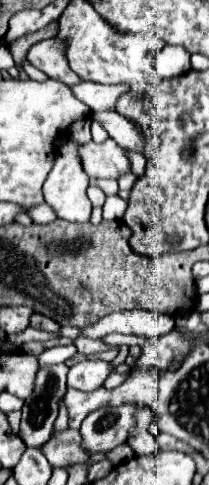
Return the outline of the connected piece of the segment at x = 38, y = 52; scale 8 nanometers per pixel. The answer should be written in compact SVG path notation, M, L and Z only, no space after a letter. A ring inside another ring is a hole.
M56 38L42 40L30 48L28 60L38 70L42 70L48 78L58 80L66 86L72 86L72 84L78 84L80 78L76 76L76 72L72 72L72 68L68 65L64 54L64 45Z

